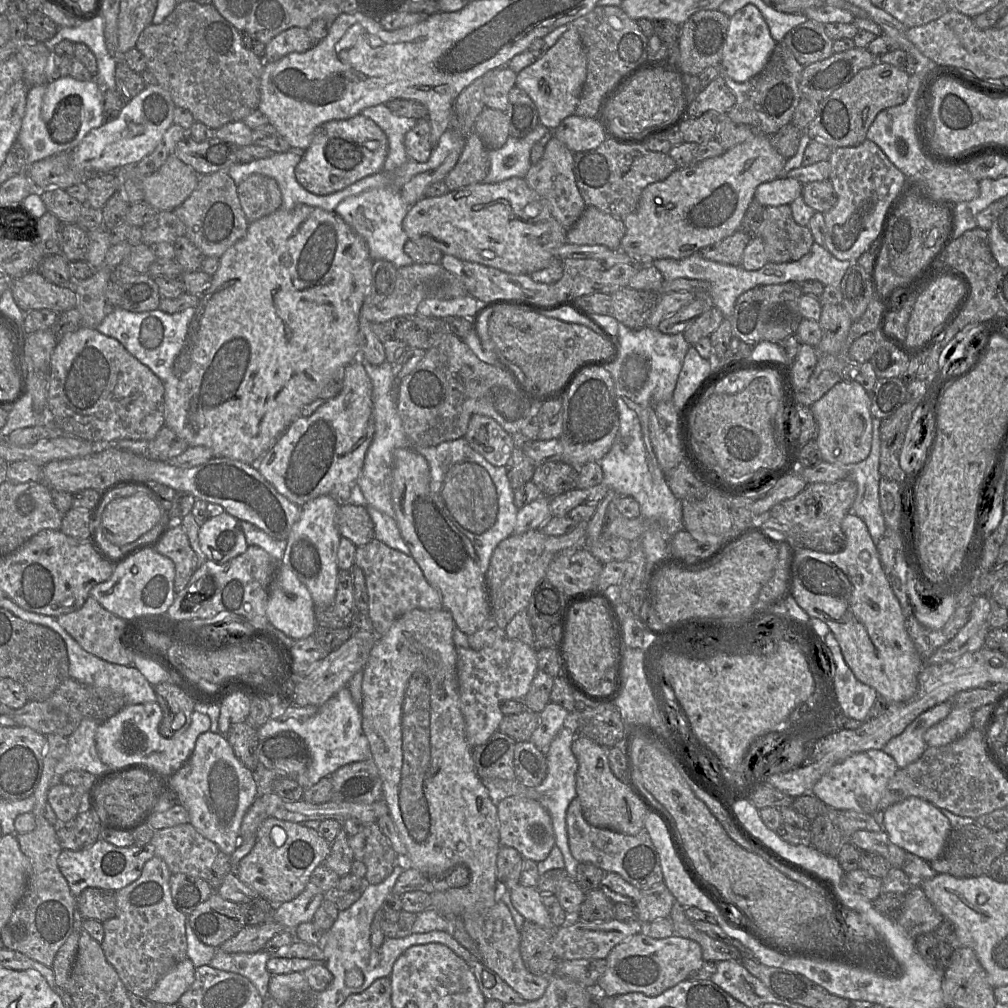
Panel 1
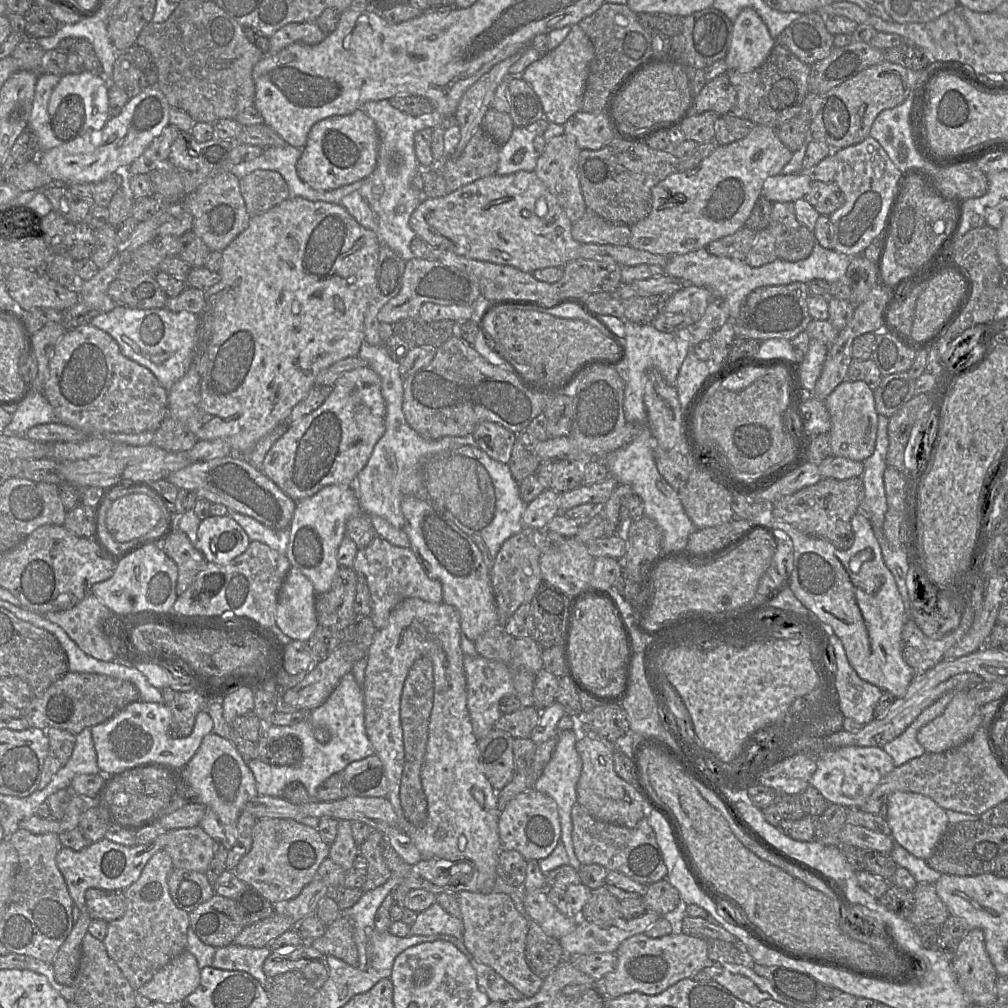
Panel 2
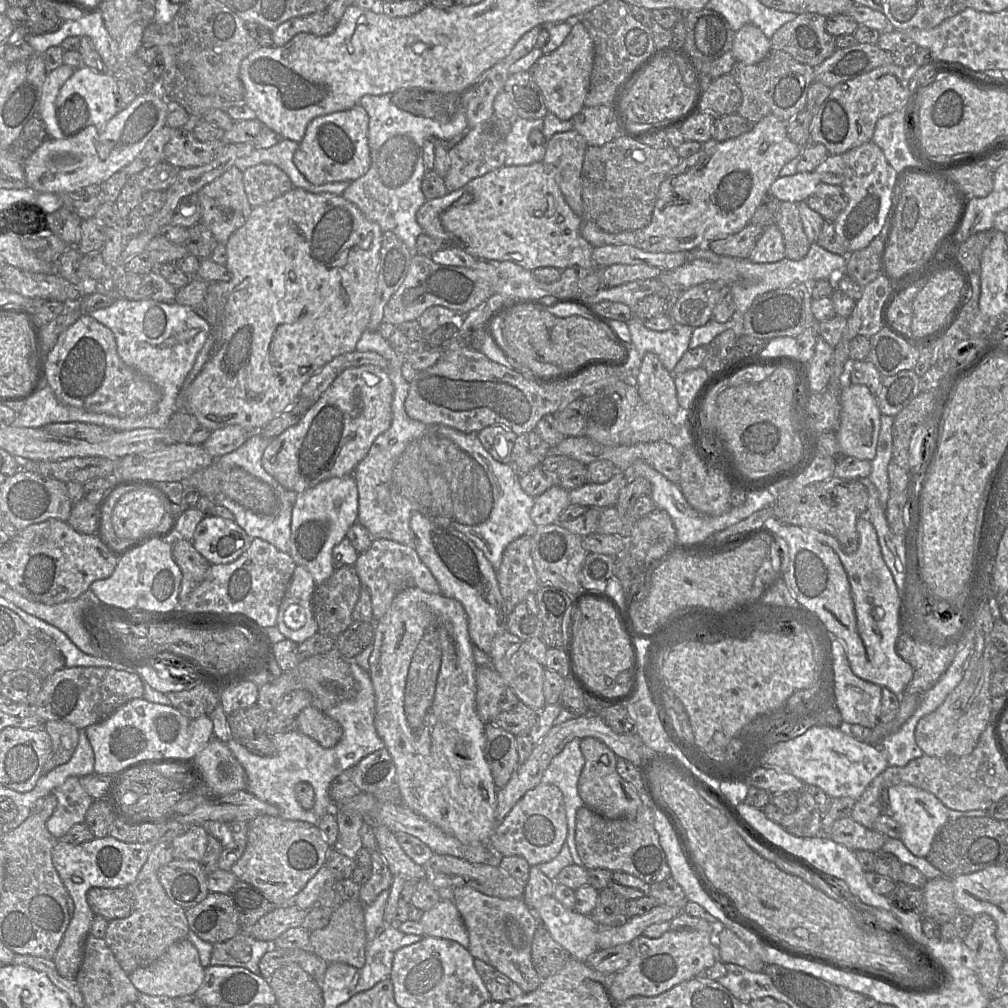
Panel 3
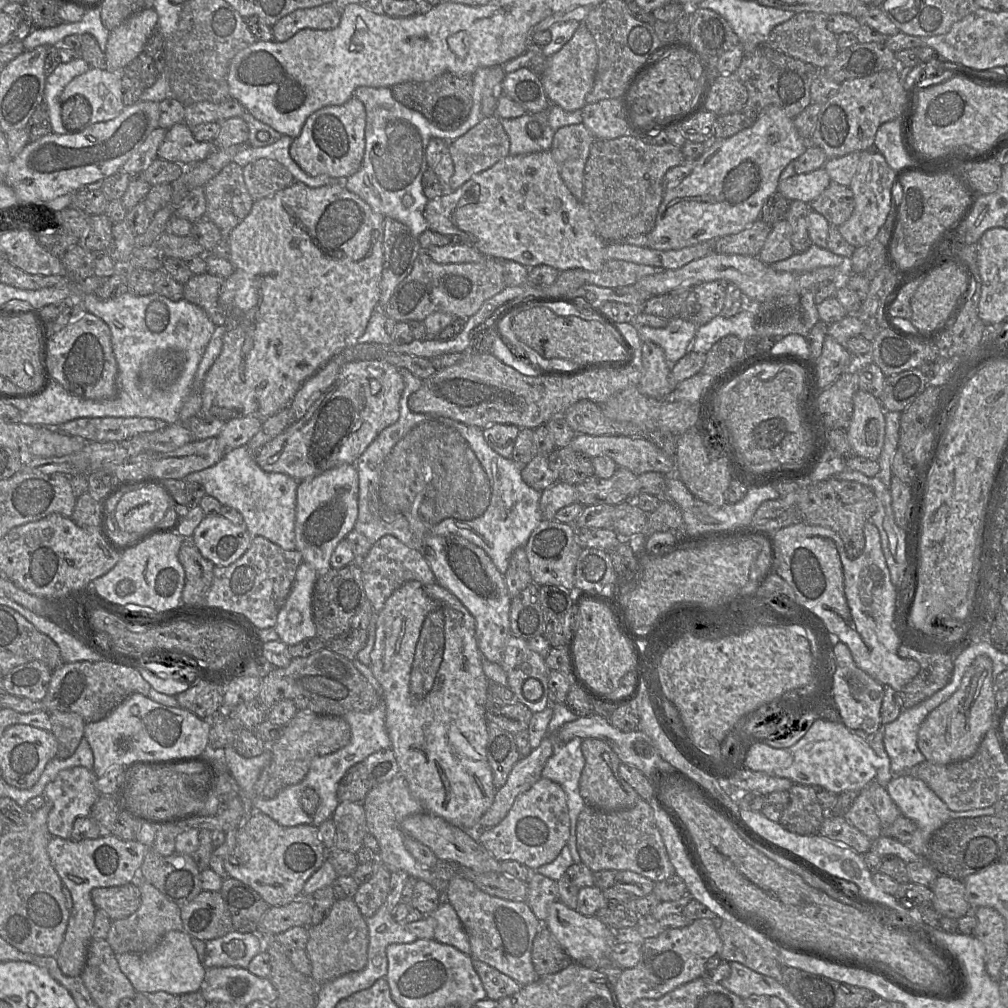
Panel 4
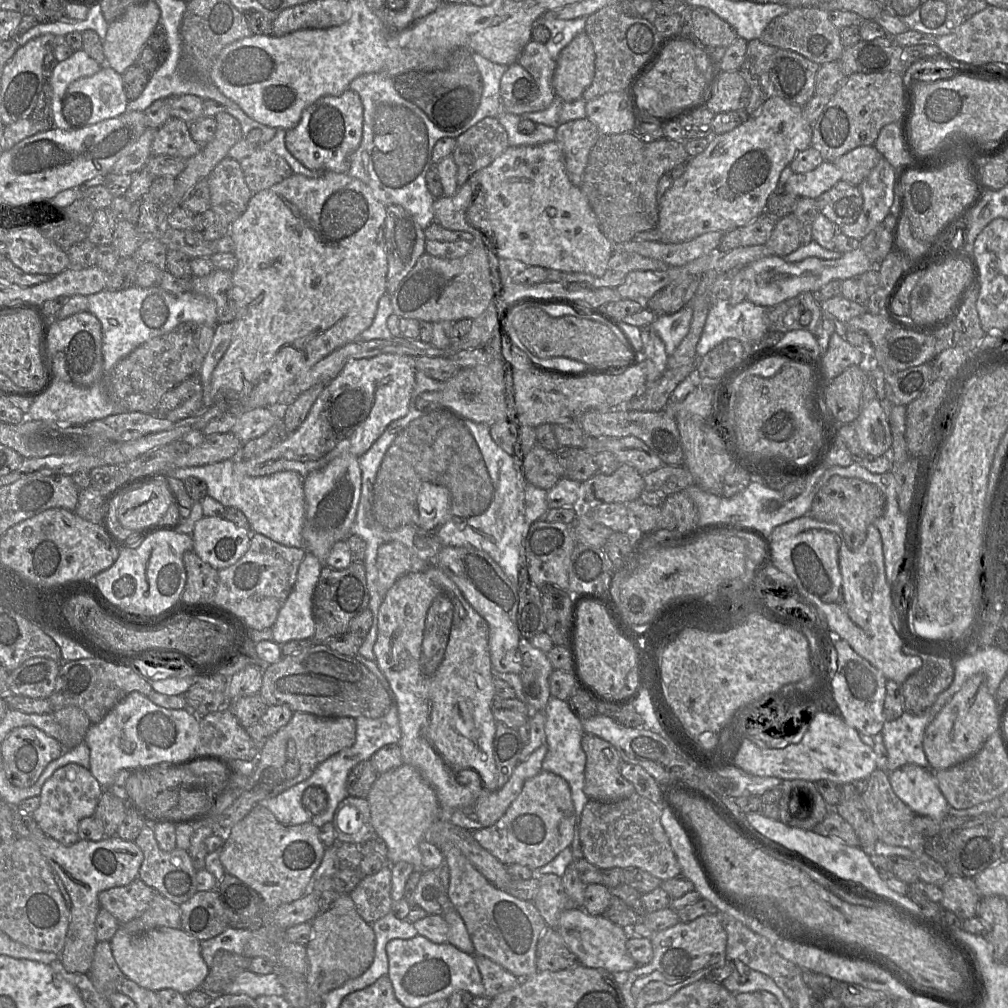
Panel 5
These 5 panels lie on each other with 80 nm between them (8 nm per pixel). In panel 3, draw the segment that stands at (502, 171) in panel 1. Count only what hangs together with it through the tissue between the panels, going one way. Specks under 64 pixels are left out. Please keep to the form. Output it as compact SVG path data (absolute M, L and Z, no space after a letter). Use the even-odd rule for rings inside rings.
M515 118L512 121L511 131L505 137L505 166L529 165L543 161L546 145L532 145L529 141L531 131L542 131L543 126L544 118Z

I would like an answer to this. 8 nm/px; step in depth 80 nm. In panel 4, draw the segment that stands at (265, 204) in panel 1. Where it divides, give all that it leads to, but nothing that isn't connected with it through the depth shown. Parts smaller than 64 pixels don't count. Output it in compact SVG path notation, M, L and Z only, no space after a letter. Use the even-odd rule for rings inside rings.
M267 158L257 159L244 166L243 177L253 201L272 196L295 181L285 166Z

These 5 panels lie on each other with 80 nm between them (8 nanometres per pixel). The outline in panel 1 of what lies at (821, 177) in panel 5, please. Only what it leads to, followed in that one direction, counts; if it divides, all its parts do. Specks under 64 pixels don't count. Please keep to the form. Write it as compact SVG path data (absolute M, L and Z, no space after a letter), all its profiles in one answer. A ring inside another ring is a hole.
M778 177L770 182L760 184L754 194L754 200L763 207L790 205L802 196L803 184L794 178Z

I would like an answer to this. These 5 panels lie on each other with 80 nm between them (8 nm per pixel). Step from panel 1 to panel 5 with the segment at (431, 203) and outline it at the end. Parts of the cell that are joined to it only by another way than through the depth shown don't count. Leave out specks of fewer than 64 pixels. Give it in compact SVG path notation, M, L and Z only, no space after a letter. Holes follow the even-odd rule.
M556 141L533 146L509 146L490 165L475 172L460 188L458 188L457 192L452 197L441 196L434 199L433 213L434 223L439 224L447 230L468 232L474 237L476 244L482 244L498 257L522 267L528 265L539 266L557 272L586 273L601 277L605 274L608 261L613 254L614 244L601 232L597 217L591 209L587 198L581 189L573 185L569 180L565 168L564 154Z

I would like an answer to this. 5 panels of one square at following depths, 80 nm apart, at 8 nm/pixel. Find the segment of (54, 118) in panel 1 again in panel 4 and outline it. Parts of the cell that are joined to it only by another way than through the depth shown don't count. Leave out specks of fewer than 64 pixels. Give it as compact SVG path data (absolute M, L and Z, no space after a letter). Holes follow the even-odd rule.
M83 94L70 95L60 104L61 121L67 134L77 134L92 125L89 123L93 103Z

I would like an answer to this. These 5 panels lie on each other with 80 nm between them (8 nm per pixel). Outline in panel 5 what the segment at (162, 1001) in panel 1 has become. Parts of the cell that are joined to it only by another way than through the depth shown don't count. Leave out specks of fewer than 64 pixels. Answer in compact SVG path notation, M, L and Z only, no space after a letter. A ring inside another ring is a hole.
M119 926L110 945L124 976L154 992L172 989L186 995L199 989L209 972L201 956L200 941L182 929L159 927L140 935L130 935Z

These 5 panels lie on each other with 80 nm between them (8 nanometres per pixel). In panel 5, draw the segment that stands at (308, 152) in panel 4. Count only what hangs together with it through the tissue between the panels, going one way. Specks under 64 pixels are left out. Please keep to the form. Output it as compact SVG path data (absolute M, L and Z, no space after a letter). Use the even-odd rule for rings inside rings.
M347 89L340 96L322 97L305 108L298 125L286 131L285 145L309 170L348 173L350 157L360 145L362 132L362 102L356 92Z

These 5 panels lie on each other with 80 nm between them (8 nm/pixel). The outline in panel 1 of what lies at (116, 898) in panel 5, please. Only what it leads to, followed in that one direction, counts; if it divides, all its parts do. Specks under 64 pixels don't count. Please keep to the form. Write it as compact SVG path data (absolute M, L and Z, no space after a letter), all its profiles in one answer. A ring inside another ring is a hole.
M88 887L76 898L76 909L83 919L101 923L116 915L116 891Z

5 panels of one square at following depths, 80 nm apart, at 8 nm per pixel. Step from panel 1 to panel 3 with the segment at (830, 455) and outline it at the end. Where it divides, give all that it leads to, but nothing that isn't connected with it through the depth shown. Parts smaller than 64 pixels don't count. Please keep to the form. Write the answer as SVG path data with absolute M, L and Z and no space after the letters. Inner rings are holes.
M844 382L839 391L839 402L840 424L835 434L842 454L859 460L872 461L876 455L882 415L876 397L865 385Z

